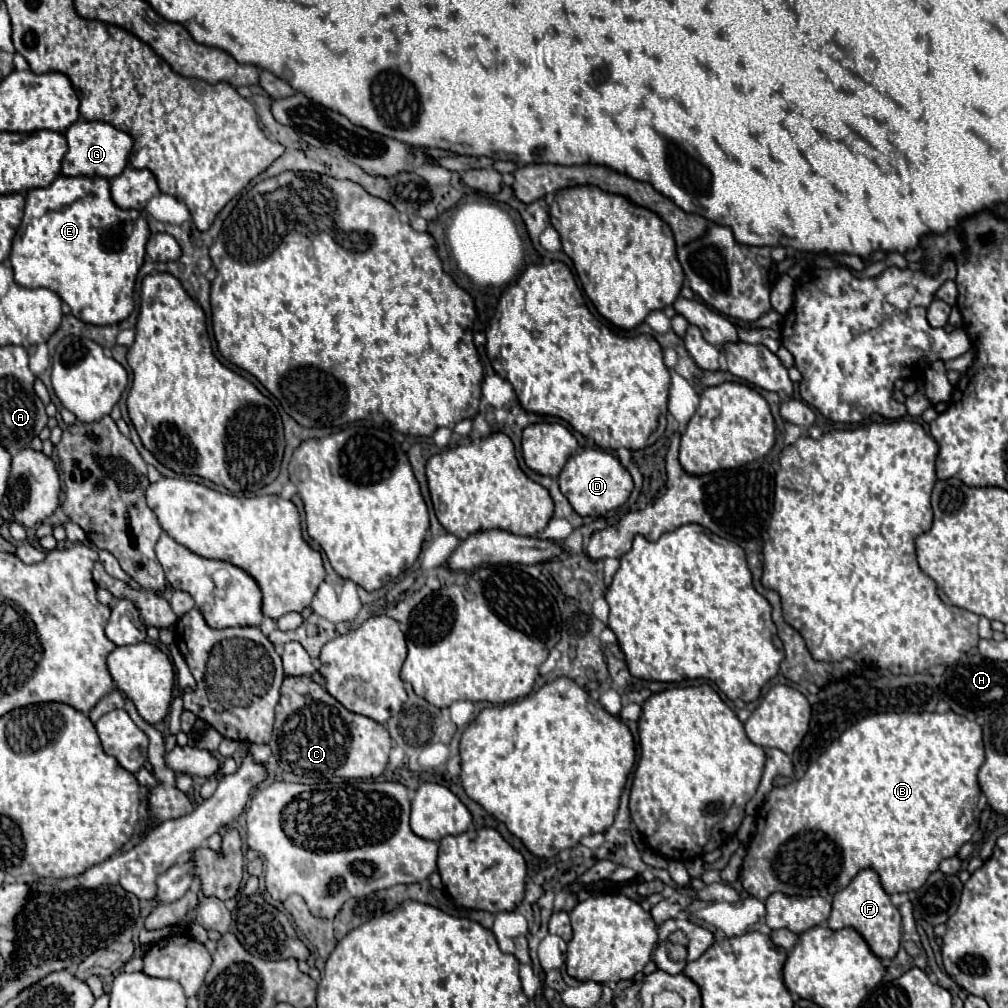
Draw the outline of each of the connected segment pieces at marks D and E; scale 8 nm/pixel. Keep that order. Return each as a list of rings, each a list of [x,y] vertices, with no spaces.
[[[584,448],[582,452],[576,452],[572,458],[568,458],[558,476],[558,482],[562,494],[580,516],[602,516],[608,510],[622,506],[634,488],[632,476],[620,464],[620,460],[600,448]]]
[[[58,176],[50,186],[34,188],[26,194],[24,218],[12,242],[10,264],[20,286],[48,288],[56,292],[82,322],[110,326],[126,320],[134,308],[134,280],[144,264],[148,236],[148,222],[138,210],[124,210],[112,202],[110,182],[106,178]]]

